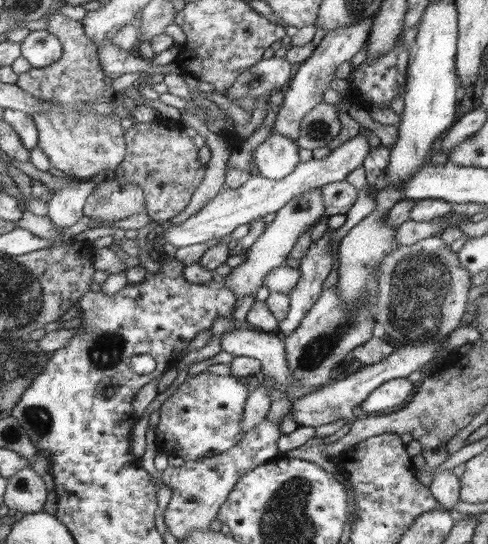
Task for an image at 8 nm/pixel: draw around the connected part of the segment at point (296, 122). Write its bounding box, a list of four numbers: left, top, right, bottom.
[271,16,374,140]

